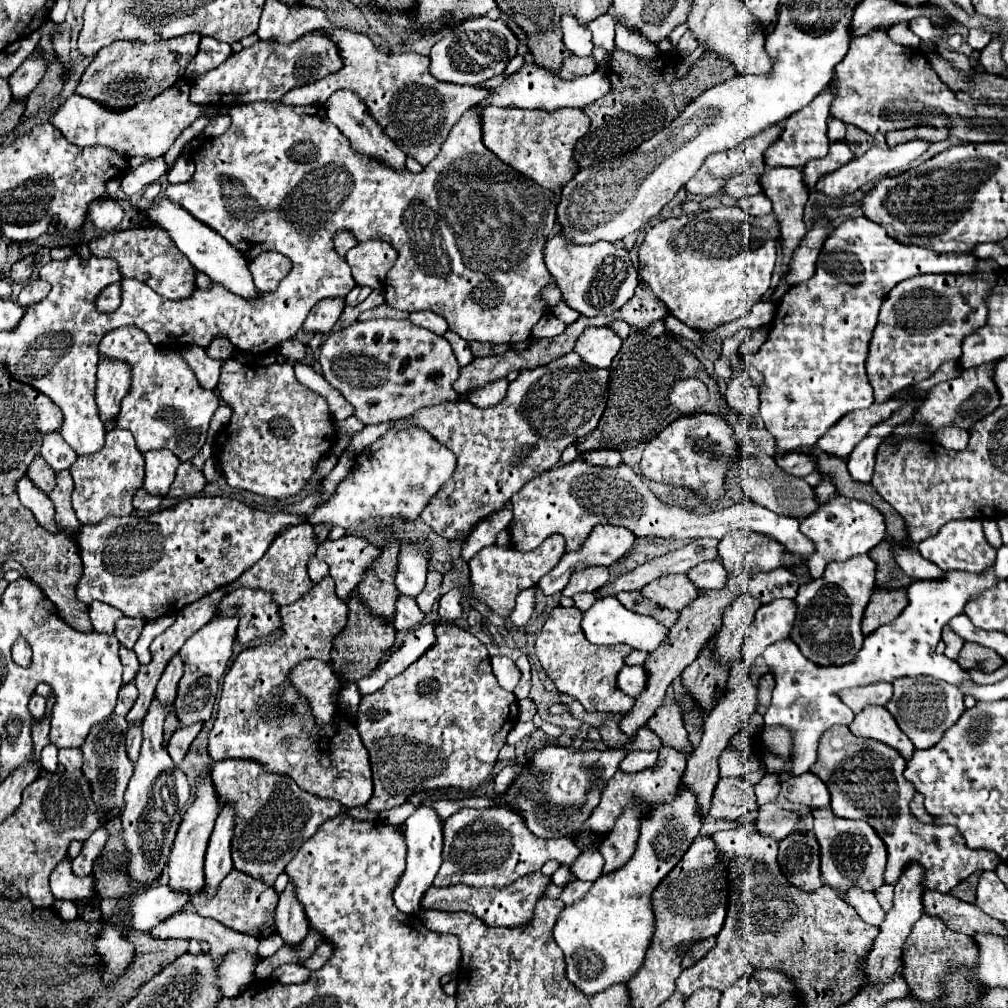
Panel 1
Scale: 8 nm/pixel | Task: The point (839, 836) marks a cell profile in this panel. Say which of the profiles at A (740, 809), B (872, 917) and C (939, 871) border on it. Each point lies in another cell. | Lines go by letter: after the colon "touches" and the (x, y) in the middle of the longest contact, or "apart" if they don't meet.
A: apart
B: touches (857, 887)
C: touches (873, 829)

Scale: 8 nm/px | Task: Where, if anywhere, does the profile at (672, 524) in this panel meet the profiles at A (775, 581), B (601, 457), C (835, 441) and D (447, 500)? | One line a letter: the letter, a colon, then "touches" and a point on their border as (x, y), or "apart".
A: touches (796, 575)
B: touches (600, 465)
C: apart
D: touches (532, 479)

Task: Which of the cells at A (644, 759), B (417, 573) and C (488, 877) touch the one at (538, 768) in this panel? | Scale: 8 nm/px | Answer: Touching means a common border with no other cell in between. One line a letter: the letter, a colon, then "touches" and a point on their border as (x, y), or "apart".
A: touches (635, 750)
B: apart
C: touches (518, 814)

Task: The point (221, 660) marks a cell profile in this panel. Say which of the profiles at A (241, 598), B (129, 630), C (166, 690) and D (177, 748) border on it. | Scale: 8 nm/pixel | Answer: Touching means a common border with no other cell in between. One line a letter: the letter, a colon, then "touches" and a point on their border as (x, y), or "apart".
A: touches (232, 615)
B: apart
C: touches (181, 677)
D: touches (191, 724)

